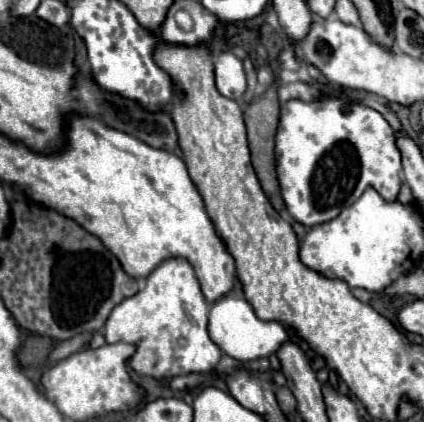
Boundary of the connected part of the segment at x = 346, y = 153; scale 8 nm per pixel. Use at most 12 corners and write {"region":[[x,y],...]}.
{"region":[[320,97],[280,109],[286,213],[312,227],[400,191],[394,129]]}

